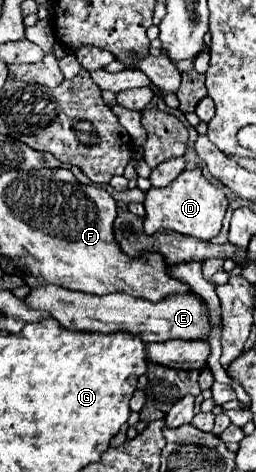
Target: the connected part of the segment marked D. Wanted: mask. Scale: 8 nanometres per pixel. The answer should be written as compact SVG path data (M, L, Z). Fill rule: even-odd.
M184 169L170 185L166 187L150 187L144 199L146 217L144 217L144 233L152 235L158 229L170 229L182 235L192 235L202 241L210 241L222 229L222 219L226 215L228 199L222 189L214 187L200 171Z

